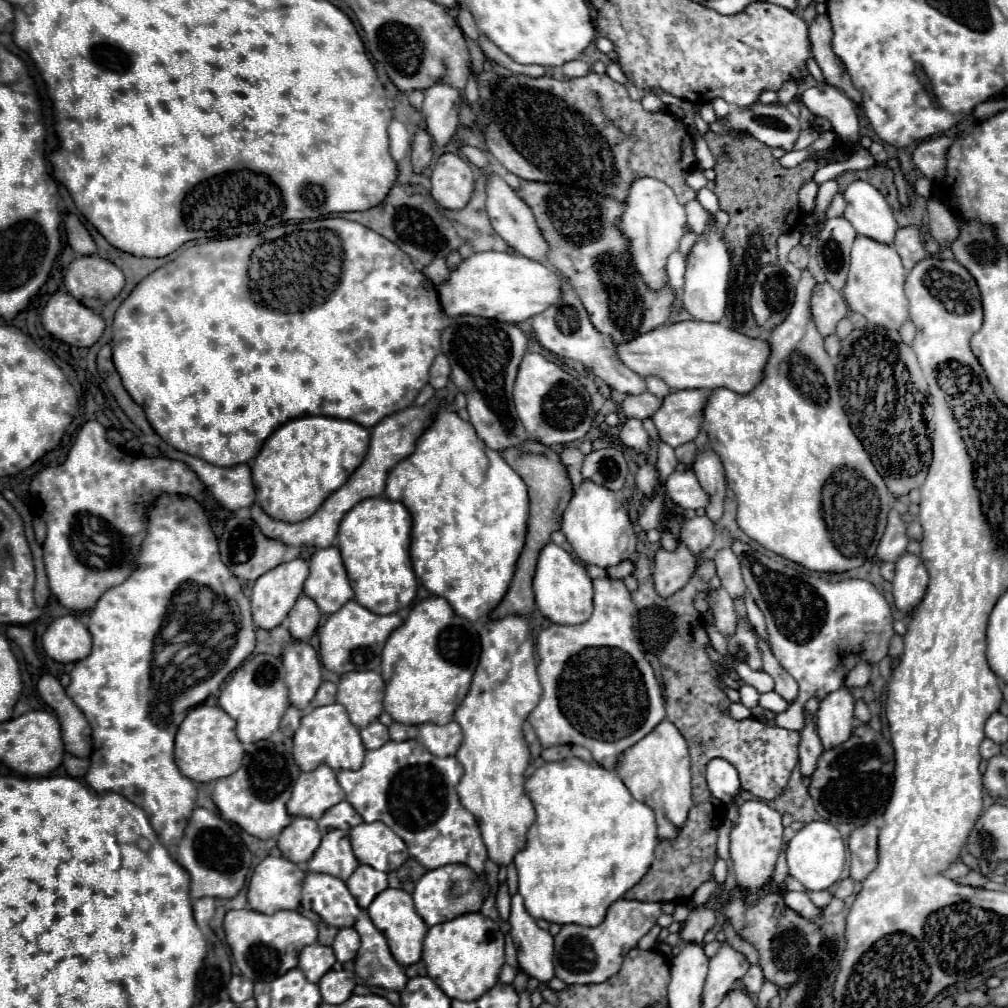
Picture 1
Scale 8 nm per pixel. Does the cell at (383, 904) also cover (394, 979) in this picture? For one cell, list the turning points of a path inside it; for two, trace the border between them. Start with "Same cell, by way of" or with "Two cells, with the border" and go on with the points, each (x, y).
Two cells, with the border (366, 910), (372, 923), (386, 937), (394, 959), (405, 968)

